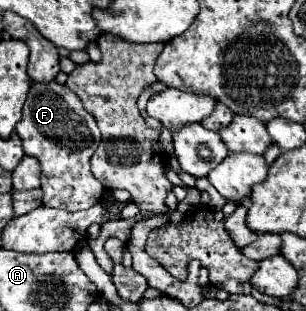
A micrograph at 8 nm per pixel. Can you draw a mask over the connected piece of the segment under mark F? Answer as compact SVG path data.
M56 81L32 83L24 103L24 117L16 125L26 155L32 155L42 165L42 203L56 209L80 211L104 197L102 183L90 171L90 157L100 143L100 131L94 117L84 111L82 101L66 85Z

